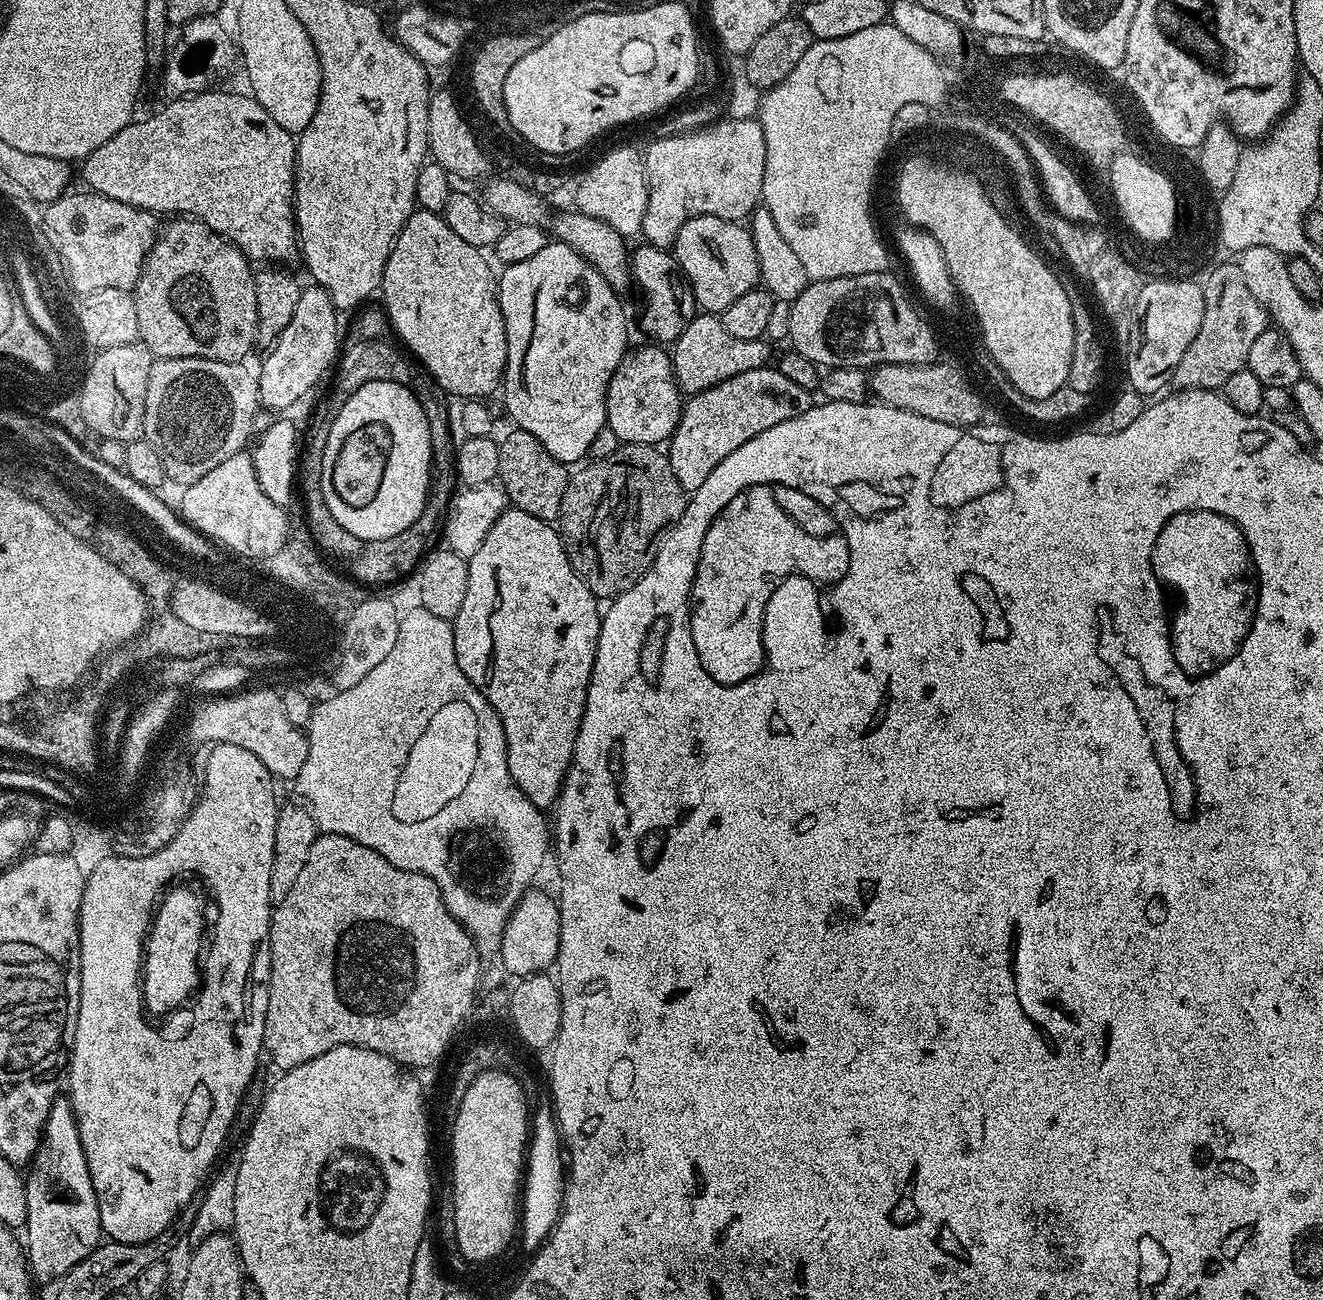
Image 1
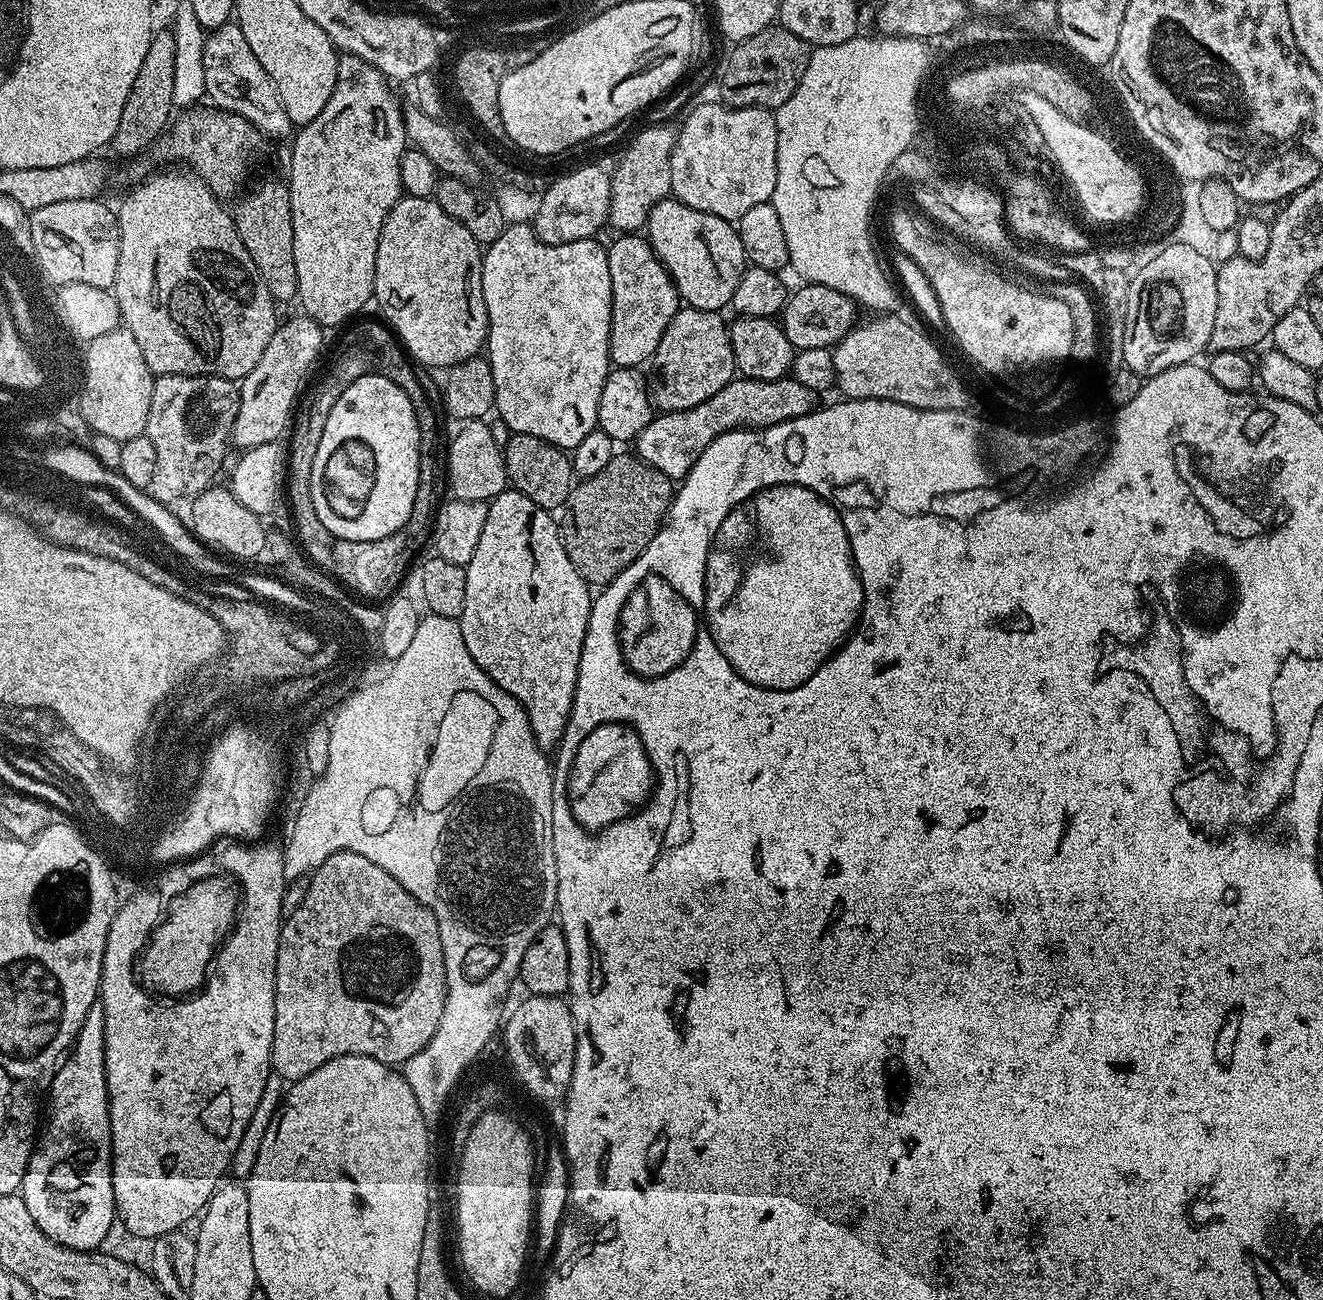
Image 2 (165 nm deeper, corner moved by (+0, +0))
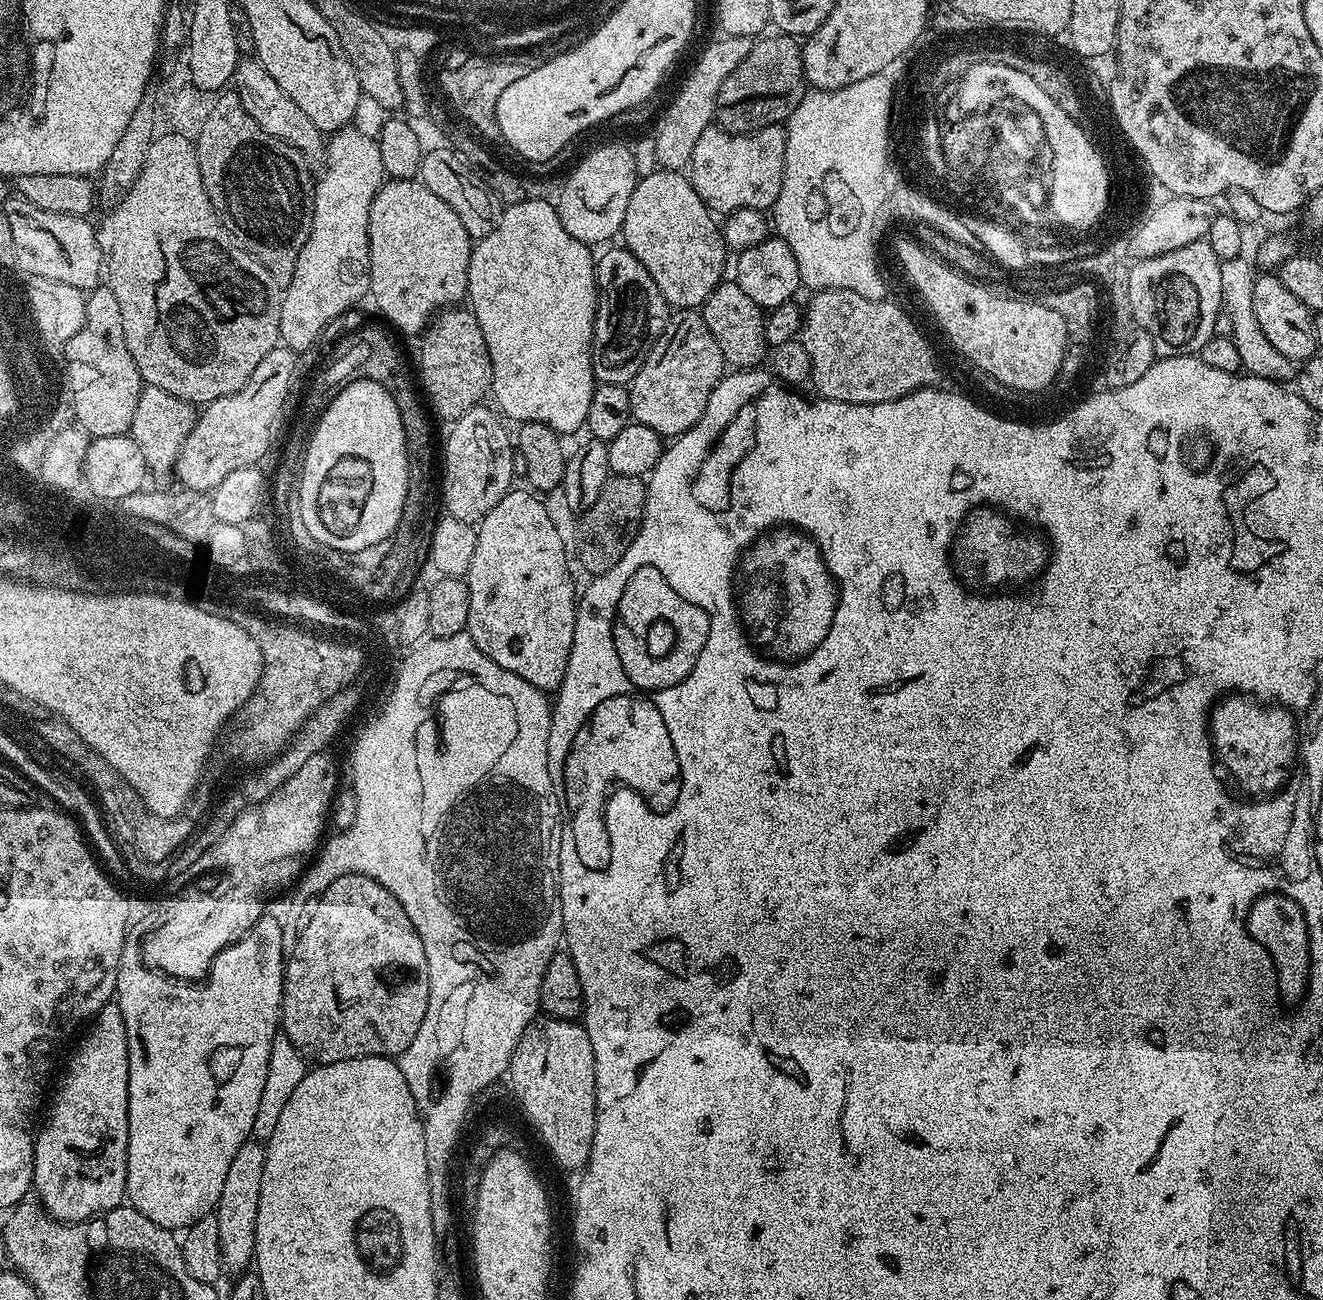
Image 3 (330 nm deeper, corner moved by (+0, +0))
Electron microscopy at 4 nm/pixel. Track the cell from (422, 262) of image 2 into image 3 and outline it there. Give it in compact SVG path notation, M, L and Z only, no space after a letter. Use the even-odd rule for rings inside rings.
M388 178L381 184L370 206L368 245L370 246L368 267L370 296L371 299L376 299L381 314L389 320L387 323L397 333L423 333L433 314L459 305L467 297L468 271L474 241L466 234L466 226L462 226L462 218L458 218L458 214L454 214L454 210L450 210L450 206L446 206L446 202L442 202L442 198L438 198L438 194L434 194L425 184L421 184L419 179Z

